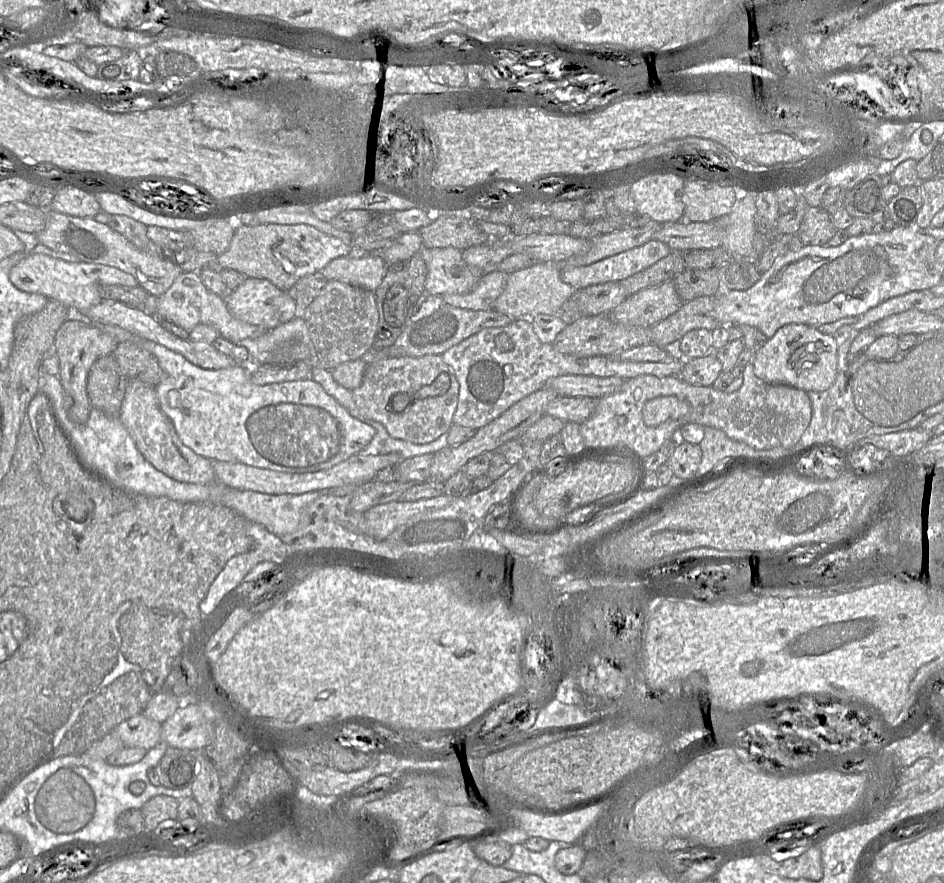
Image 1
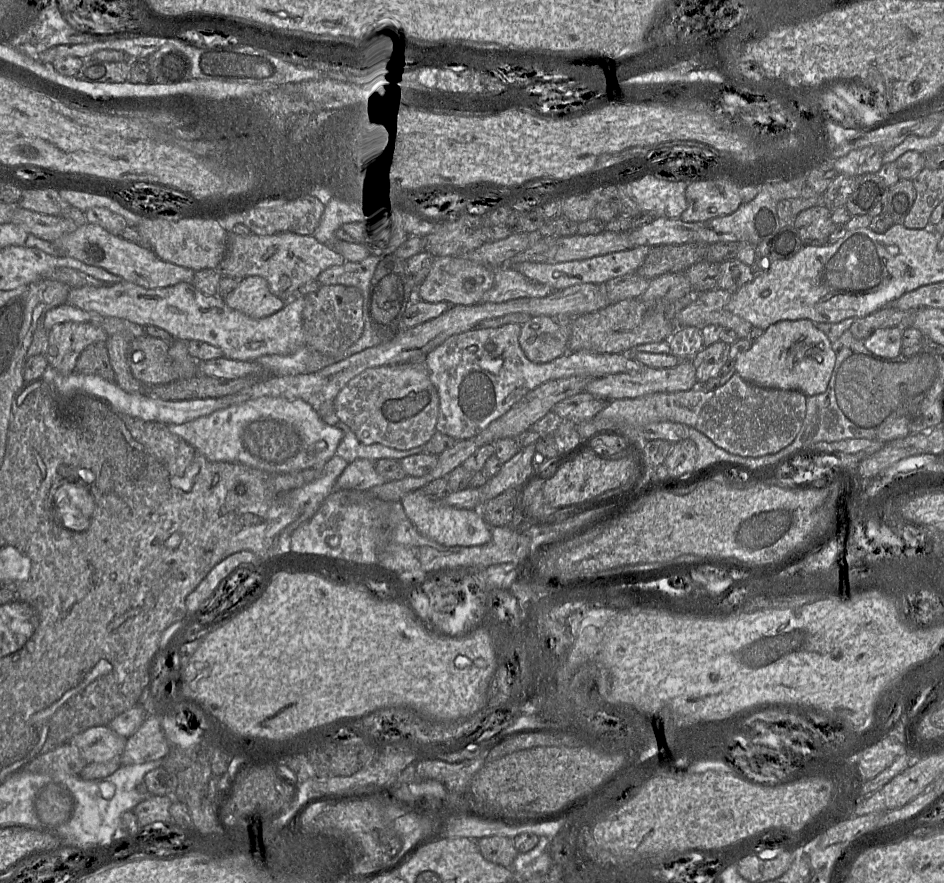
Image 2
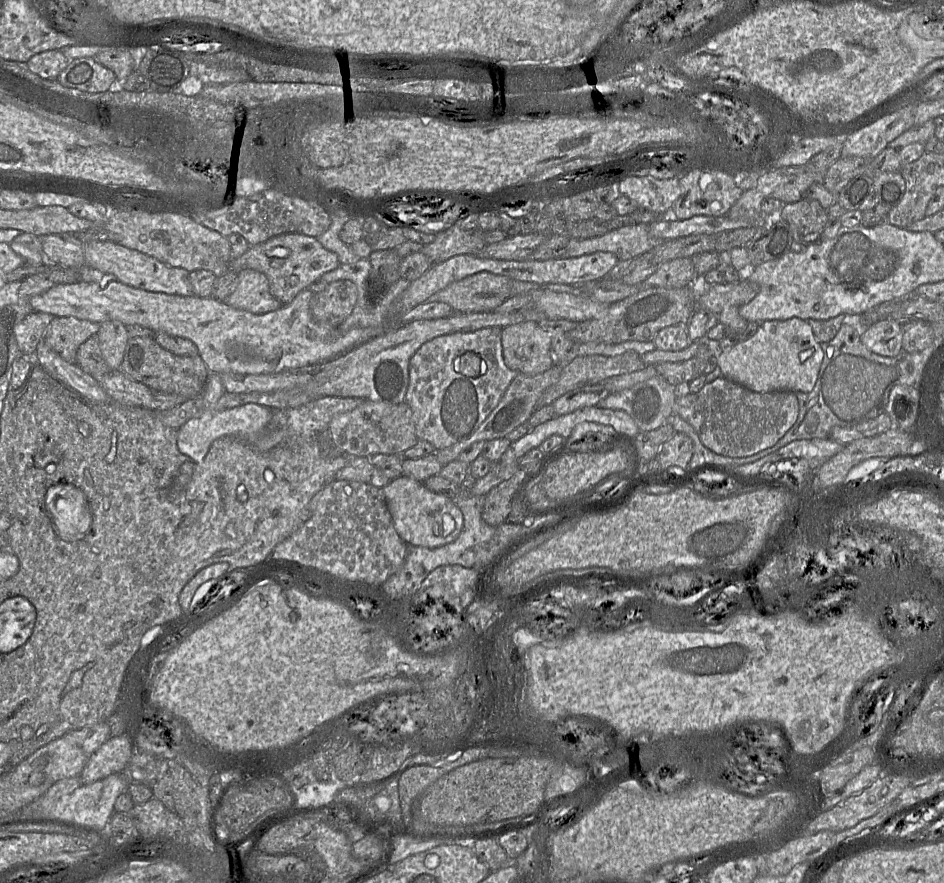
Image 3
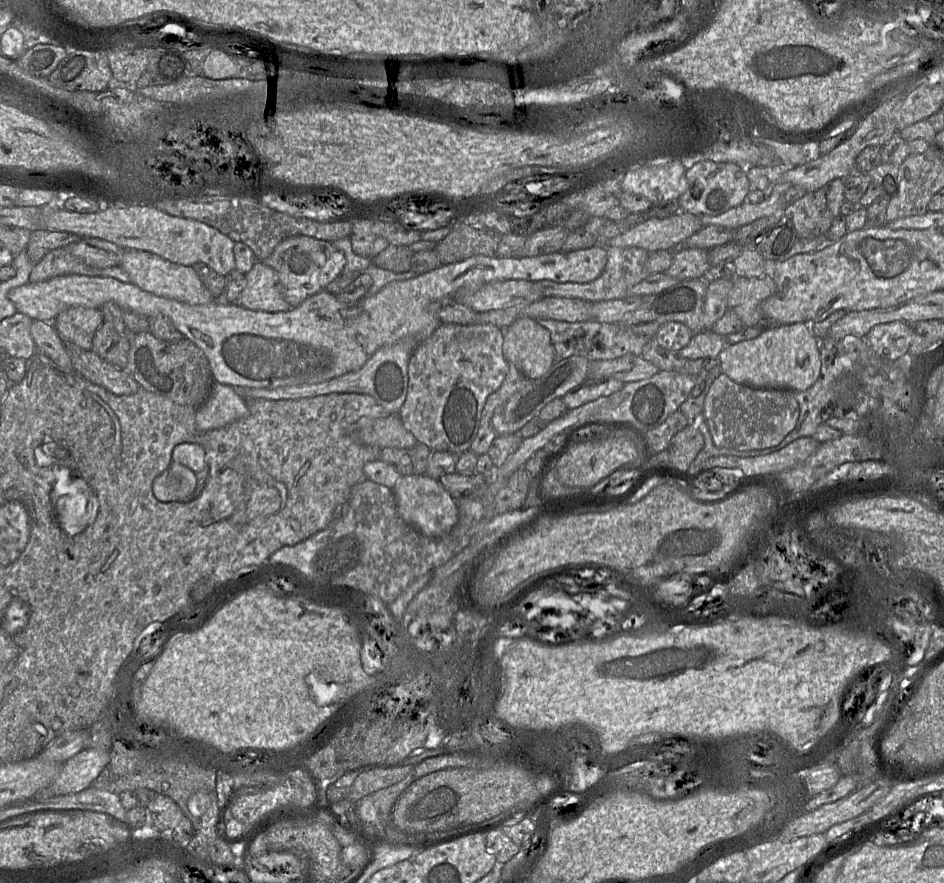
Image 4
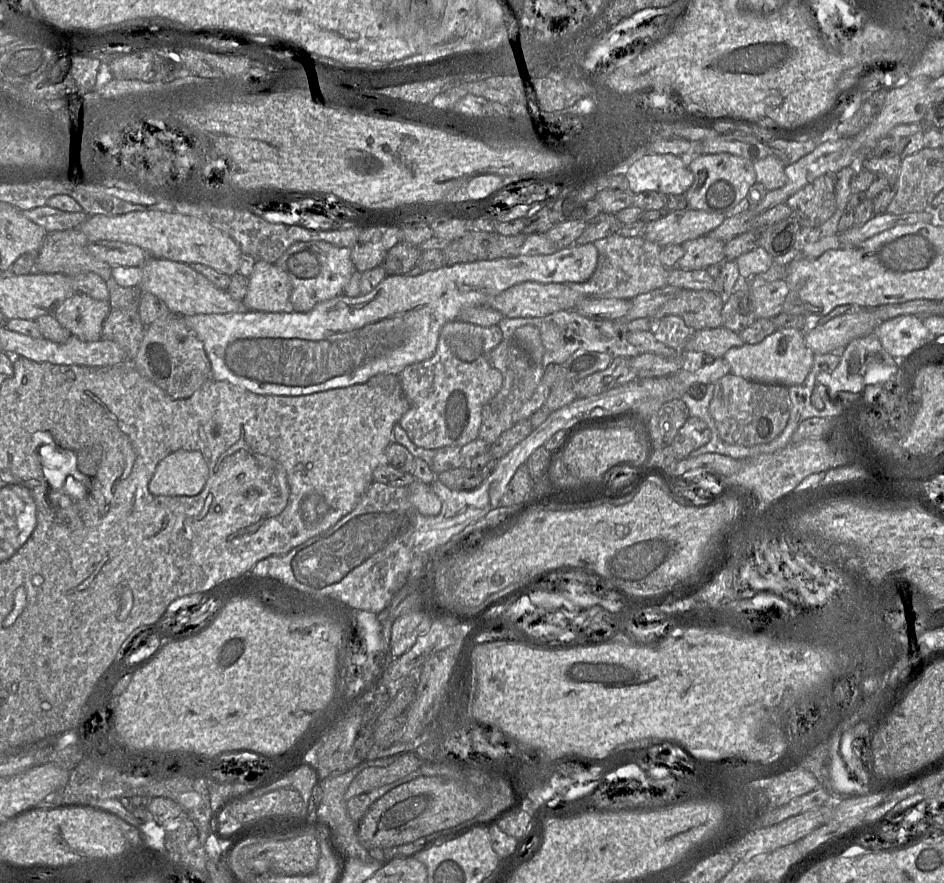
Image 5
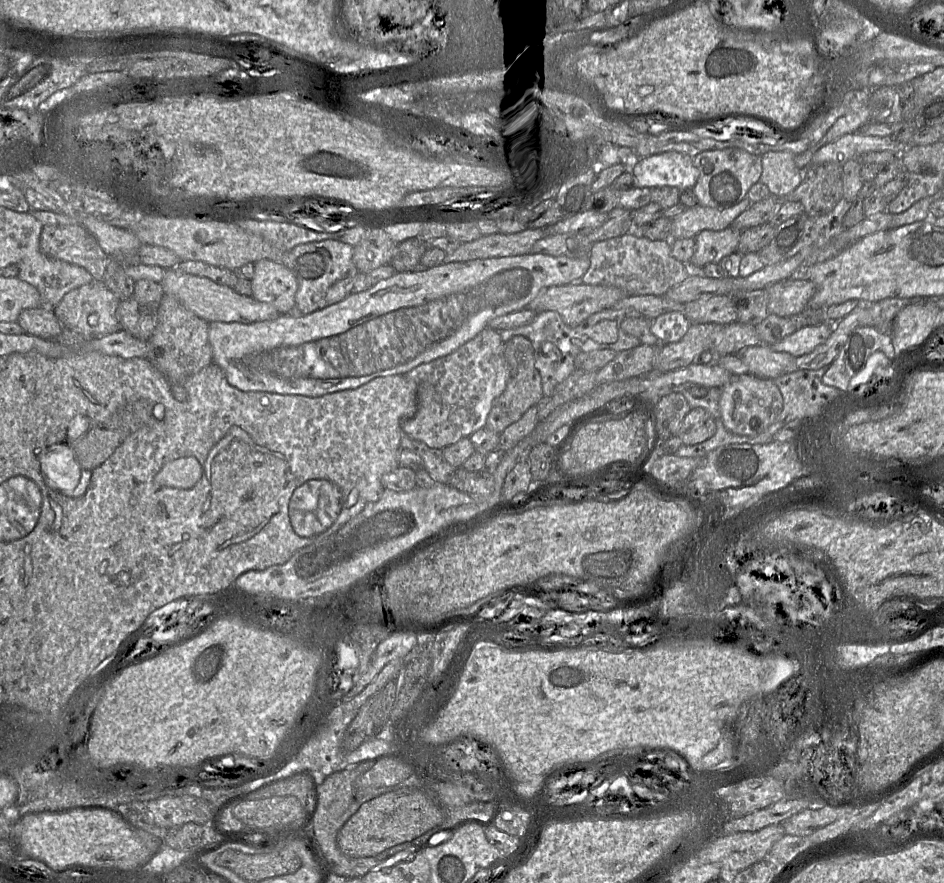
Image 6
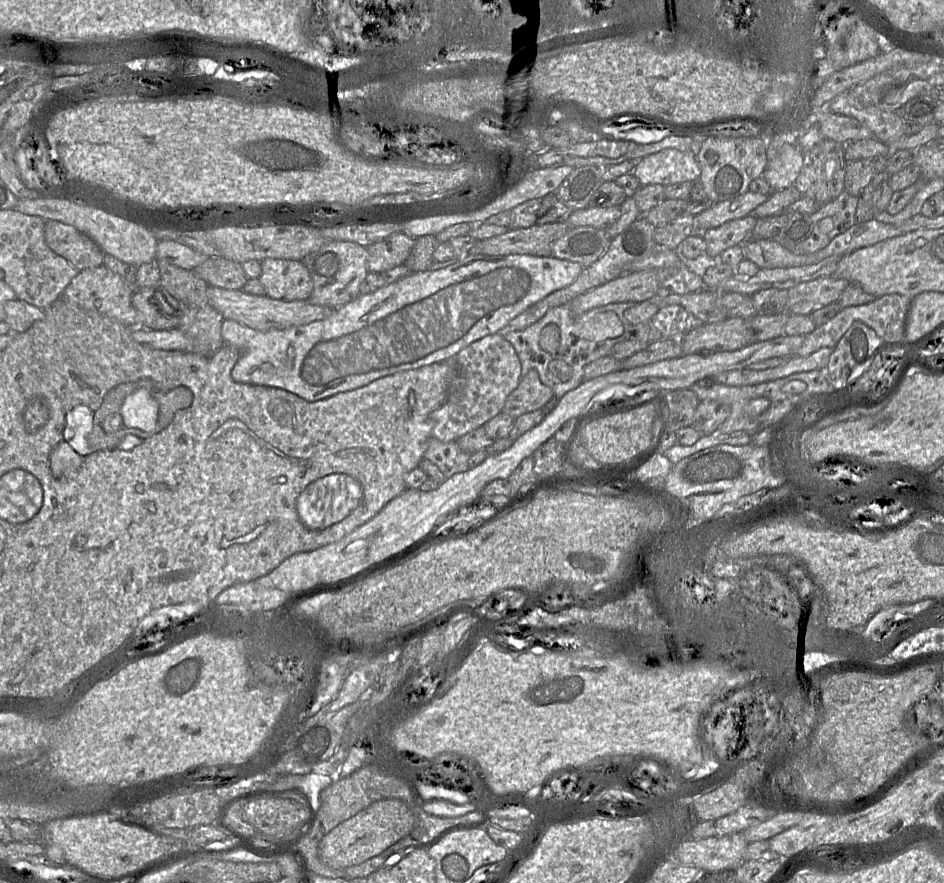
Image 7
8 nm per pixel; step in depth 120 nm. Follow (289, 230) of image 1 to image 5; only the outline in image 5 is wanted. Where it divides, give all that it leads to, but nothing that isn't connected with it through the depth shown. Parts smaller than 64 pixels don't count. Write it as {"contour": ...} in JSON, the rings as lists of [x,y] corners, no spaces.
{"contour":[[[325,241],[297,242],[291,245],[275,265],[283,270],[291,282],[290,301],[294,311],[308,312],[320,302],[341,295],[354,273],[351,248],[337,247]]]}

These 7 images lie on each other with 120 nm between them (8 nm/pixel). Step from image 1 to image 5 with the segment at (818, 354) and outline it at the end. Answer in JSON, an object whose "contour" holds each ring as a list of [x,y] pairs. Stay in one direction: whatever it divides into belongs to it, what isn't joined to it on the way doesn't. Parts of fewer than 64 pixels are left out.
{"contour":[[[794,328],[777,329],[758,344],[747,344],[730,348],[723,356],[731,367],[731,373],[744,379],[784,385],[786,387],[804,382],[810,372],[814,352],[804,341],[804,332]]]}

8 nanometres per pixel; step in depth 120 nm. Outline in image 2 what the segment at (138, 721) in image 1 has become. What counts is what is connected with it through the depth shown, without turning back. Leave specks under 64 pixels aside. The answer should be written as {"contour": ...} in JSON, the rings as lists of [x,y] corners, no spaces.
{"contour":[[[99,725],[75,735],[68,743],[78,748],[88,764],[121,757],[128,738],[120,736],[108,725]]]}

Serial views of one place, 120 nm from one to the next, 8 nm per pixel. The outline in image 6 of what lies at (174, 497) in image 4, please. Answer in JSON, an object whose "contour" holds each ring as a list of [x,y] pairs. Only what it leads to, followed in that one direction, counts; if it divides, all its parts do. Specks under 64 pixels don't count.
{"contour":[[[195,457],[167,462],[154,477],[155,485],[181,489],[192,488],[202,476],[202,467]]]}

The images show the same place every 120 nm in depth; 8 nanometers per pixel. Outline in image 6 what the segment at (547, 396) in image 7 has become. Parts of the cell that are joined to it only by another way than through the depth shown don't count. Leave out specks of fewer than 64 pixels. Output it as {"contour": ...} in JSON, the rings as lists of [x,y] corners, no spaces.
{"contour":[[[515,336],[504,342],[504,358],[509,367],[509,379],[504,391],[492,404],[485,427],[500,434],[507,426],[516,422],[543,397],[541,377],[535,368],[534,349],[530,340],[524,336]]]}

